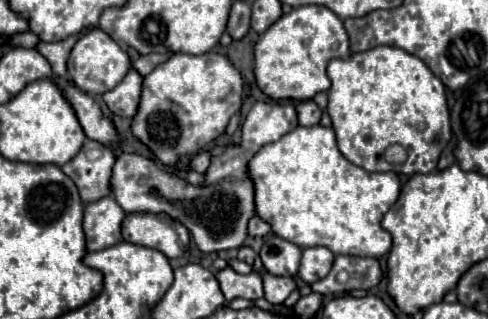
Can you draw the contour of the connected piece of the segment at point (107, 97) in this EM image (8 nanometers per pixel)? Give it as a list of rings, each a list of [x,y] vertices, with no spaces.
[[[130,70],[126,78],[110,92],[106,92],[102,98],[112,114],[134,118],[140,102],[140,90],[142,90],[142,76],[136,70]]]

